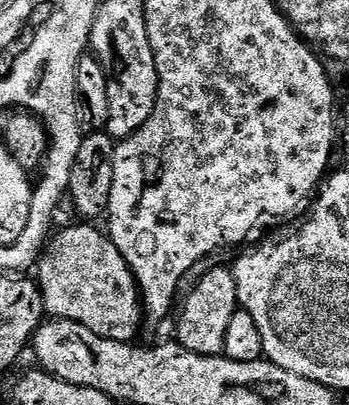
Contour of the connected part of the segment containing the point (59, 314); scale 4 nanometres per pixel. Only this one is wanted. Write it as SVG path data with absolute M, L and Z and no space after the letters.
M81 223L85 225L69 225L62 233L54 232L51 240L46 244L36 266L35 266L35 280L41 287L41 294L43 295L43 303L45 304L46 314L50 318L59 321L74 321L83 327L87 327L91 331L95 331L97 335L103 335L112 341L127 341L130 343L138 340L137 332L141 329L141 321L143 322L143 304L141 302L141 290L137 287L137 280L133 272L129 270L129 264L123 259L123 255L119 251L119 247L115 247L115 243L110 239L108 232L96 229L93 223Z

